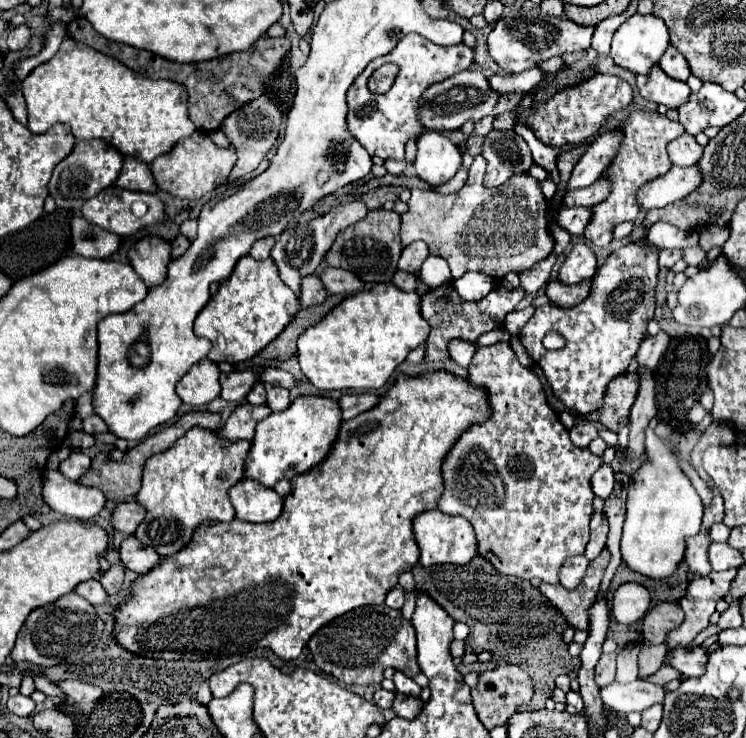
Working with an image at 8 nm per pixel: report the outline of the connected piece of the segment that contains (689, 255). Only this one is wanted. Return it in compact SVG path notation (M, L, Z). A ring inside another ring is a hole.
M684 248L684 260L690 266L702 266L706 260L706 252L702 248Z

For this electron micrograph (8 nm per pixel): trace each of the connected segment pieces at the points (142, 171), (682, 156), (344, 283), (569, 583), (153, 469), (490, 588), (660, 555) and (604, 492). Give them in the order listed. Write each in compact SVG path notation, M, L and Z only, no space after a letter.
M134 156L124 158L124 166L116 180L116 186L138 192L156 192L156 184L154 178L150 176L150 168L140 160L136 160Z
M686 132L668 144L668 156L674 166L698 164L702 154L704 154L704 148L696 142L694 136L690 136Z
M326 268L320 274L320 280L322 280L328 294L352 294L352 292L362 290L362 282L352 272L346 272L342 268L340 270Z
M586 556L566 558L566 562L560 568L560 584L564 584L564 588L576 588L582 582L586 568L588 568Z
M194 426L172 448L160 452L160 454L154 454L144 464L144 480L142 480L142 488L136 496L136 500L140 504L144 504L144 508L146 508L146 518L136 528L134 536L142 544L152 546L160 556L172 556L172 554L180 552L192 540L194 530L202 522L232 520L234 518L234 508L230 506L228 490L238 480L242 480L242 476L244 476L244 462L246 462L246 456L248 456L248 448L250 448L248 440L236 440L236 442L218 440L216 432Z
M476 556L470 564L464 566L452 566L452 564L444 564L444 566L430 566L424 568L420 564L416 564L412 568L414 580L416 580L416 590L424 590L428 592L456 622L464 622L470 628L466 642L466 652L474 652L480 654L482 648L490 648L492 652L492 662L498 664L518 664L522 668L528 670L532 682L534 682L534 696L532 700L526 704L528 710L542 710L546 698L552 696L554 692L554 678L560 674L568 674L568 672L576 672L580 668L580 658L574 658L568 654L568 644L564 644L562 634L568 628L566 618L550 604L550 600L538 590L534 588L528 580L516 578L516 576L506 576L500 574L486 558Z
M652 428L644 432L646 454L650 462L644 464L632 478L628 486L626 522L622 528L620 552L624 564L648 578L668 578L676 572L684 558L686 536L698 534L702 528L702 500L688 476L678 466L670 450L668 440L660 440Z
M602 464L596 470L596 474L592 476L592 492L594 492L594 496L608 498L612 494L612 488L614 488L614 472L610 466Z

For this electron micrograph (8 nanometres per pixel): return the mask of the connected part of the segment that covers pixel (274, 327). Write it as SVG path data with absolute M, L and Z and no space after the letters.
M242 256L232 274L220 282L218 292L206 302L194 320L194 334L208 338L216 344L218 336L226 340L226 350L210 350L208 358L214 362L240 364L256 356L266 348L292 320L298 312L296 294L280 280L274 260L254 260L252 256Z

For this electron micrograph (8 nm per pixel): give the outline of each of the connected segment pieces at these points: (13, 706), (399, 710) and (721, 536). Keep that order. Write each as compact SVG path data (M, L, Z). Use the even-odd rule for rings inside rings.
M16 694L16 696L8 698L8 712L18 714L18 716L28 716L34 710L34 706L36 706L34 700L26 698L22 694Z
M400 692L396 694L394 706L392 706L396 716L406 718L406 720L414 720L416 714L420 712L420 708L422 708L422 700L420 698L412 698L412 696L406 696L406 694L400 694Z
M714 524L708 532L710 532L712 542L726 542L730 536L730 528L726 524Z

